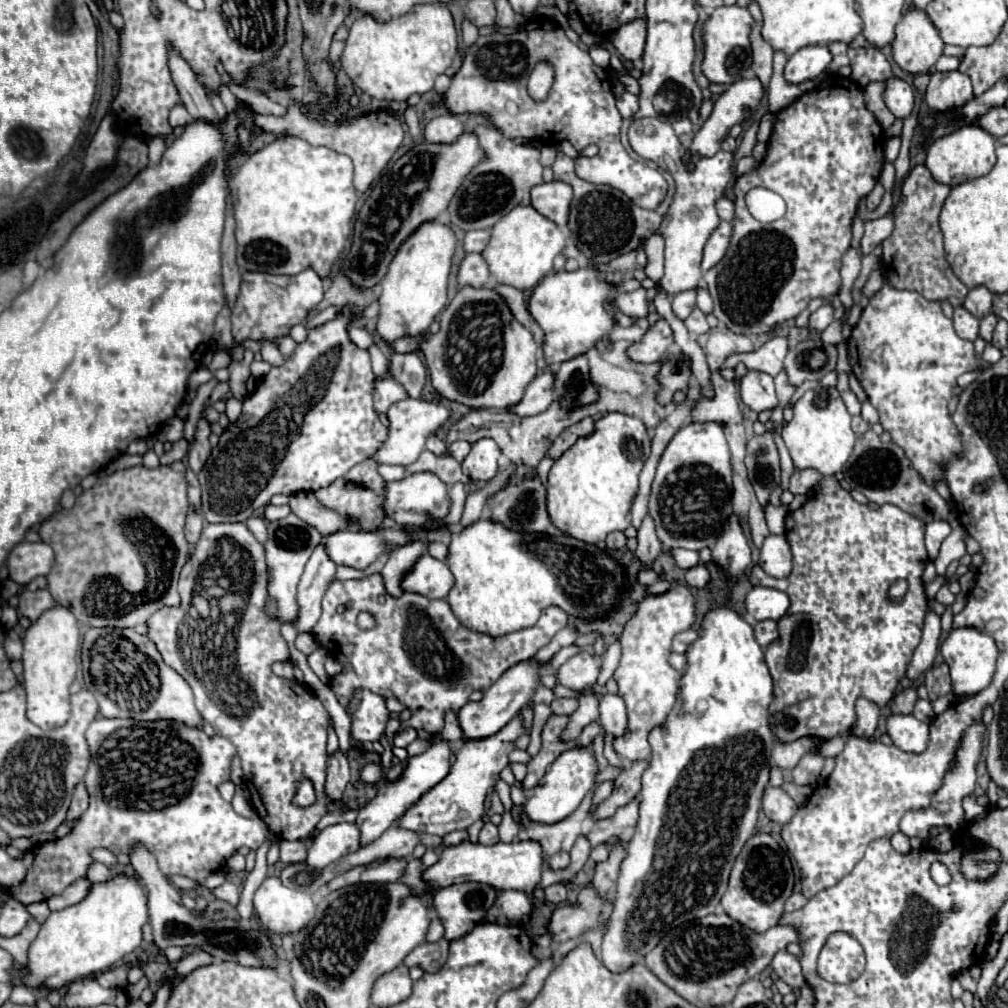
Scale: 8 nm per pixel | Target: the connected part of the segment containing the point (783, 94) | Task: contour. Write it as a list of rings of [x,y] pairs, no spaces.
[[[783,51],[775,53],[775,83],[771,87],[771,113],[777,113],[791,105],[801,91],[795,85],[789,85],[783,77],[783,67],[787,63],[787,55]]]

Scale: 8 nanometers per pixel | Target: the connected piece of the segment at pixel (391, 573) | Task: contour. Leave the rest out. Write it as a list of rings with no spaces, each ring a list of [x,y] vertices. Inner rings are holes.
[[[421,537],[415,539],[409,545],[405,545],[405,547],[393,549],[393,553],[389,555],[385,567],[381,569],[385,591],[391,597],[401,597],[403,595],[403,589],[401,589],[399,581],[401,581],[403,573],[407,573],[411,569],[411,565],[425,553],[425,549],[427,549],[427,541],[421,539]]]

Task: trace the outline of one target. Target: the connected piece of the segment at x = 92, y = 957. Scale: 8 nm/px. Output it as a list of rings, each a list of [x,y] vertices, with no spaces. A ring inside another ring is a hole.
[[[115,875],[107,883],[95,883],[81,903],[47,917],[37,939],[29,945],[27,967],[17,973],[17,979],[25,987],[53,991],[81,977],[107,971],[141,945],[141,925],[147,921],[147,897],[137,879]]]

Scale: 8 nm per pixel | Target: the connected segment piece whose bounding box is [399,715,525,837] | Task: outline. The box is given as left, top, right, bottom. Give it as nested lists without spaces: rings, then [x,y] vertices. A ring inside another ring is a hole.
[[[515,715],[499,733],[483,739],[471,739],[463,743],[463,747],[457,753],[455,763],[451,765],[451,773],[435,785],[435,789],[429,789],[419,803],[415,803],[399,821],[399,827],[419,831],[419,833],[431,833],[431,835],[447,835],[455,829],[469,829],[475,821],[483,817],[483,801],[485,793],[495,787],[499,781],[499,773],[509,765],[509,753],[515,749],[515,739],[525,731],[521,715]],[[433,815],[439,815],[439,821],[435,823]]]

